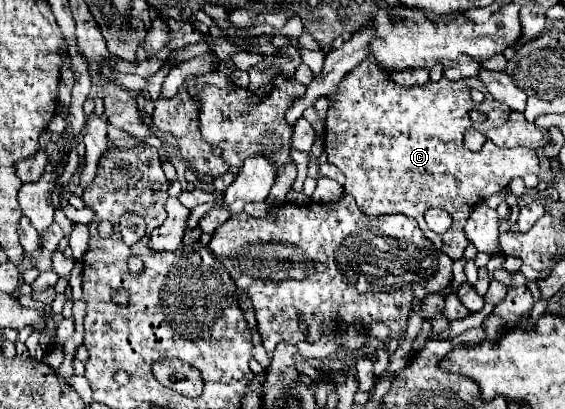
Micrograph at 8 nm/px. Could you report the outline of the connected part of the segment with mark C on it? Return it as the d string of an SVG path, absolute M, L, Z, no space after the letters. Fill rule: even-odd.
M368 57L368 61L362 61L356 69L344 75L344 81L340 81L336 91L336 103L328 107L326 117L326 133L324 133L324 151L328 155L328 163L336 165L344 175L344 191L350 193L356 199L356 205L362 213L368 217L380 217L380 215L394 215L404 213L418 221L424 235L434 243L436 249L450 255L452 259L460 259L464 255L464 249L468 247L468 237L464 233L464 225L472 213L472 209L484 201L486 197L502 191L510 179L524 177L528 173L538 175L540 173L540 159L534 149L526 147L514 147L514 149L500 149L490 139L486 139L480 153L472 153L464 147L464 131L468 127L476 127L480 133L486 133L488 129L500 127L510 119L508 105L496 101L482 81L476 77L450 81L442 77L440 81L428 81L422 87L400 87L392 81L392 77L380 69L374 59ZM470 89L478 89L484 99L474 101L470 97ZM470 111L480 111L486 119L484 123L474 123L470 119ZM430 207L440 207L448 211L454 219L448 233L432 233L424 221L424 213Z

